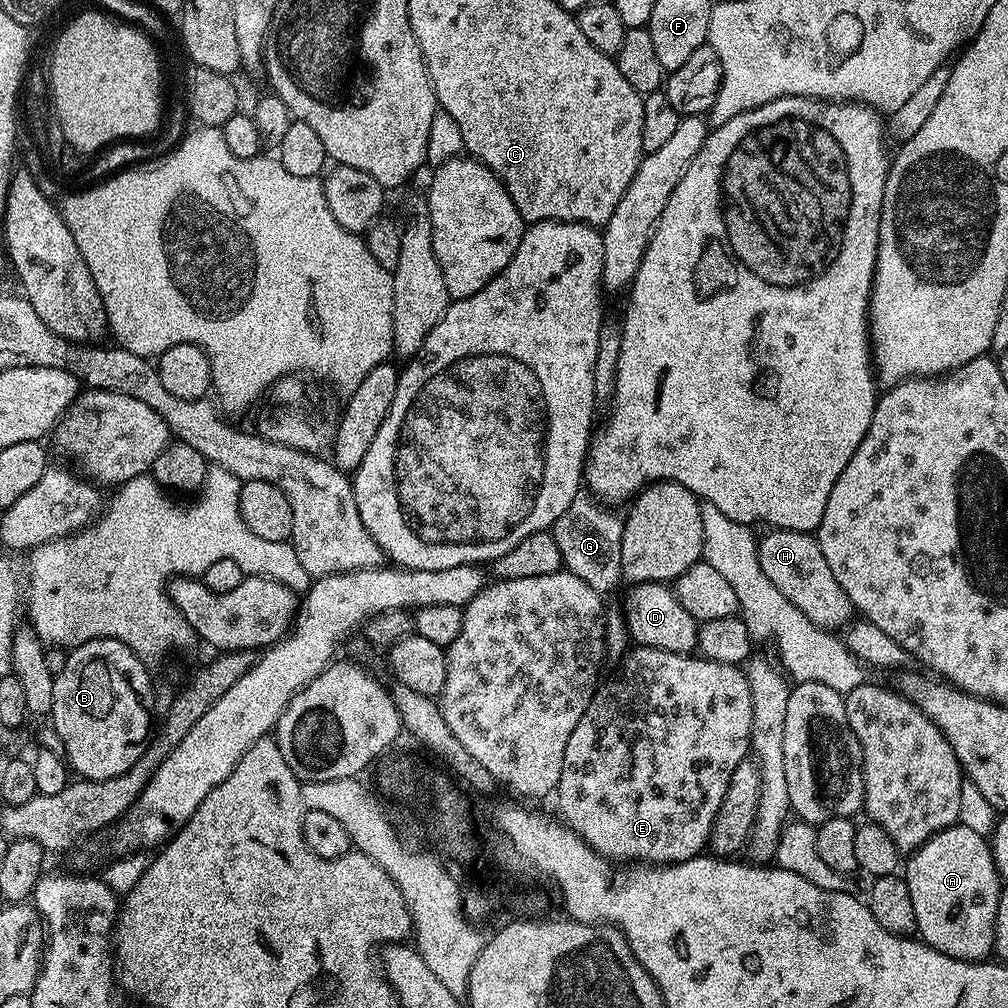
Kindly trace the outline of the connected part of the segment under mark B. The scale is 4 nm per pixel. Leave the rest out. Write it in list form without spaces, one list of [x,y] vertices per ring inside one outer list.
[[[87,640],[85,644],[77,644],[76,647],[71,649],[65,656],[68,657],[65,658],[64,665],[58,668],[58,671],[55,673],[54,702],[52,703],[52,711],[50,713],[51,727],[56,729],[58,738],[62,738],[67,763],[71,765],[75,771],[77,768],[77,770],[80,771],[77,773],[79,773],[83,779],[105,780],[106,778],[114,778],[118,774],[130,770],[130,766],[134,766],[134,762],[138,762],[138,758],[144,753],[144,749],[150,740],[148,731],[150,731],[151,728],[153,731],[154,728],[154,713],[152,709],[154,680],[148,677],[148,672],[150,672],[149,665],[139,660],[121,640]]]

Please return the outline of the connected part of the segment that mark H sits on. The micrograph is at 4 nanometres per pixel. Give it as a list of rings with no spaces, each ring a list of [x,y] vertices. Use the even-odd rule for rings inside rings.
[[[787,530],[765,532],[768,533],[759,537],[756,549],[758,550],[758,562],[762,566],[766,578],[770,578],[770,582],[774,582],[774,586],[778,586],[778,590],[782,590],[785,598],[795,608],[802,610],[802,614],[806,614],[806,618],[810,618],[810,622],[814,622],[825,630],[843,629],[853,619],[854,609],[846,590],[842,590],[842,586],[838,586],[838,578],[834,578],[834,574],[830,571],[830,565],[826,563],[826,557],[822,555],[822,546],[818,546],[815,535],[811,532],[790,532]]]

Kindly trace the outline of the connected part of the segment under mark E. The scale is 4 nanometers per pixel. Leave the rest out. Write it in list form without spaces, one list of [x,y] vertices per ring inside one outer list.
[[[643,646],[633,647],[619,661],[619,664],[620,669],[617,670],[616,677],[606,681],[605,684],[603,681],[597,687],[596,692],[592,695],[590,706],[586,706],[586,714],[582,714],[582,718],[578,718],[578,726],[574,726],[574,734],[570,734],[570,742],[566,742],[562,778],[554,793],[554,801],[556,800],[557,806],[560,807],[558,816],[598,855],[605,856],[607,860],[639,862],[653,866],[681,864],[705,851],[716,815],[720,813],[720,807],[726,798],[726,790],[730,786],[734,770],[749,755],[752,738],[752,703],[750,702],[748,677],[745,669],[735,664],[706,660],[699,654],[685,654]]]

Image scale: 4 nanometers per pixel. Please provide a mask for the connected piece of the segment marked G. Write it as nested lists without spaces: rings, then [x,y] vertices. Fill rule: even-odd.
[[[582,488],[569,501],[563,514],[553,519],[550,528],[563,554],[563,567],[600,595],[608,594],[623,579],[621,562],[624,521],[612,512],[615,511],[602,505],[589,490]]]

